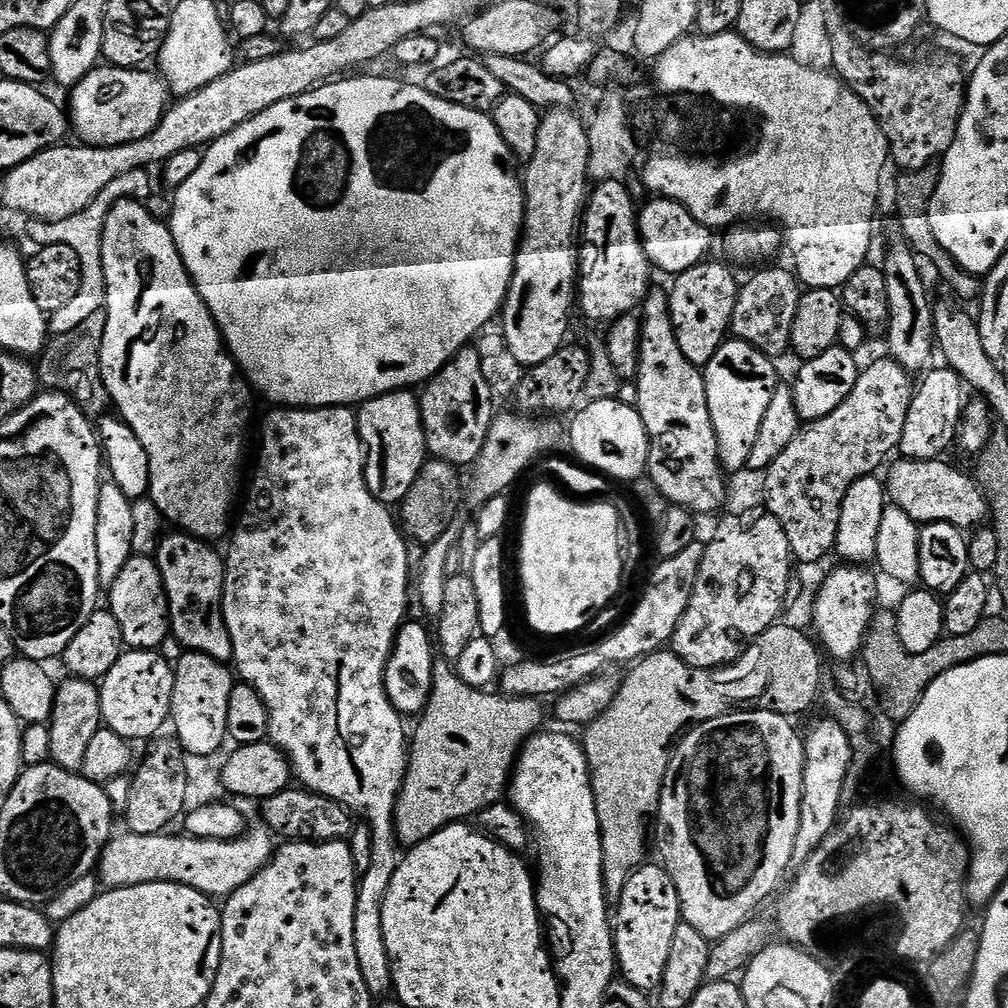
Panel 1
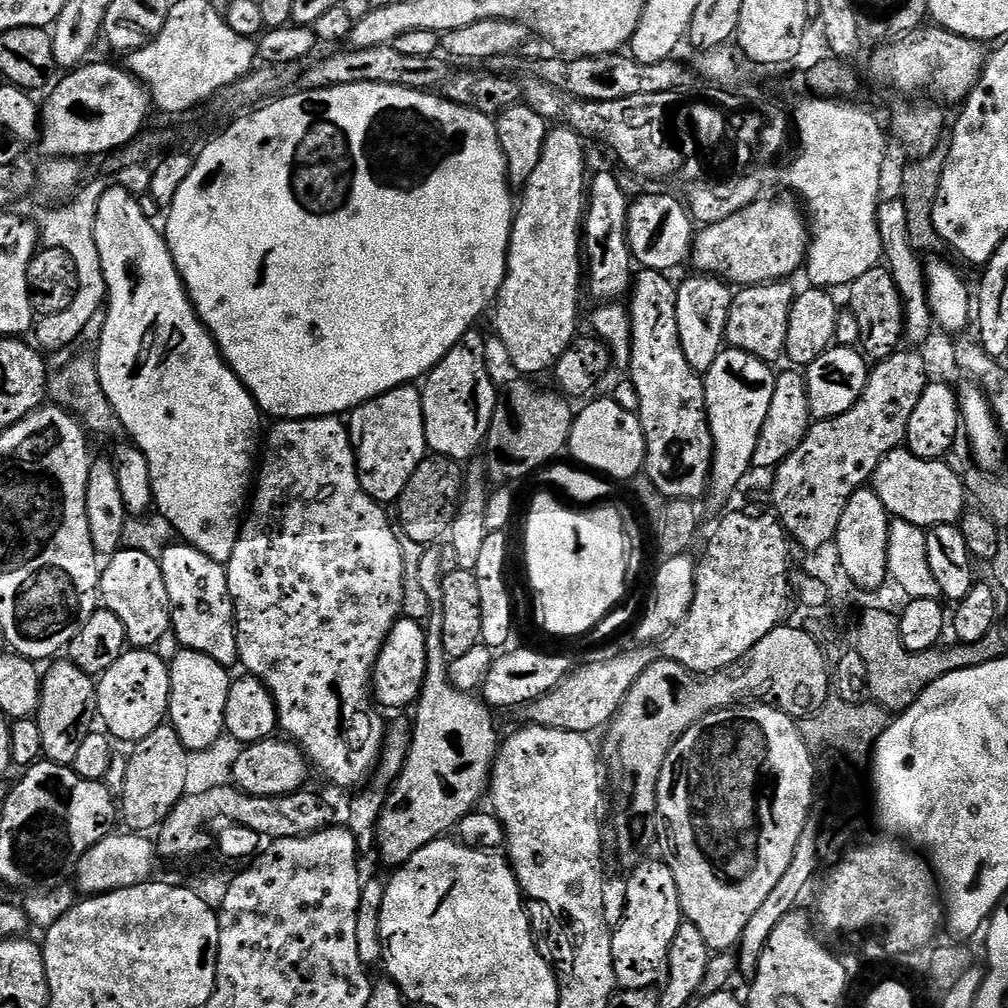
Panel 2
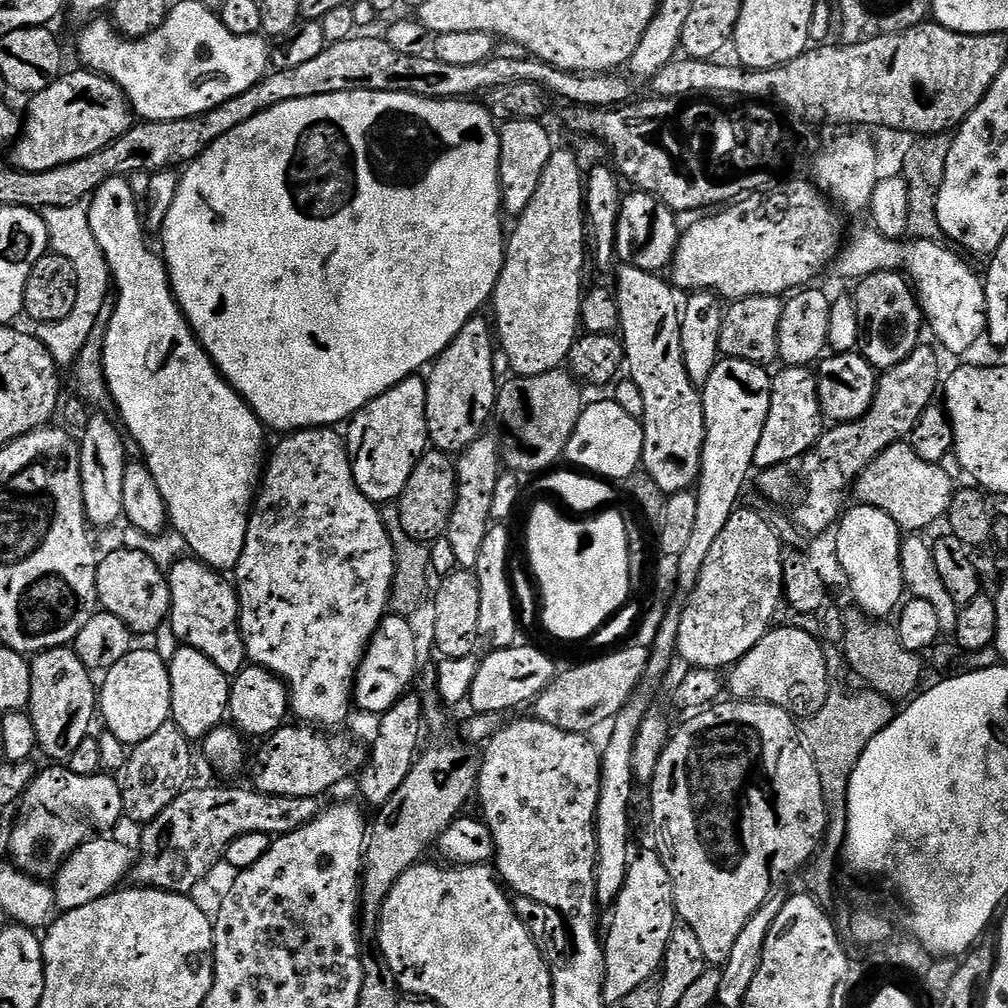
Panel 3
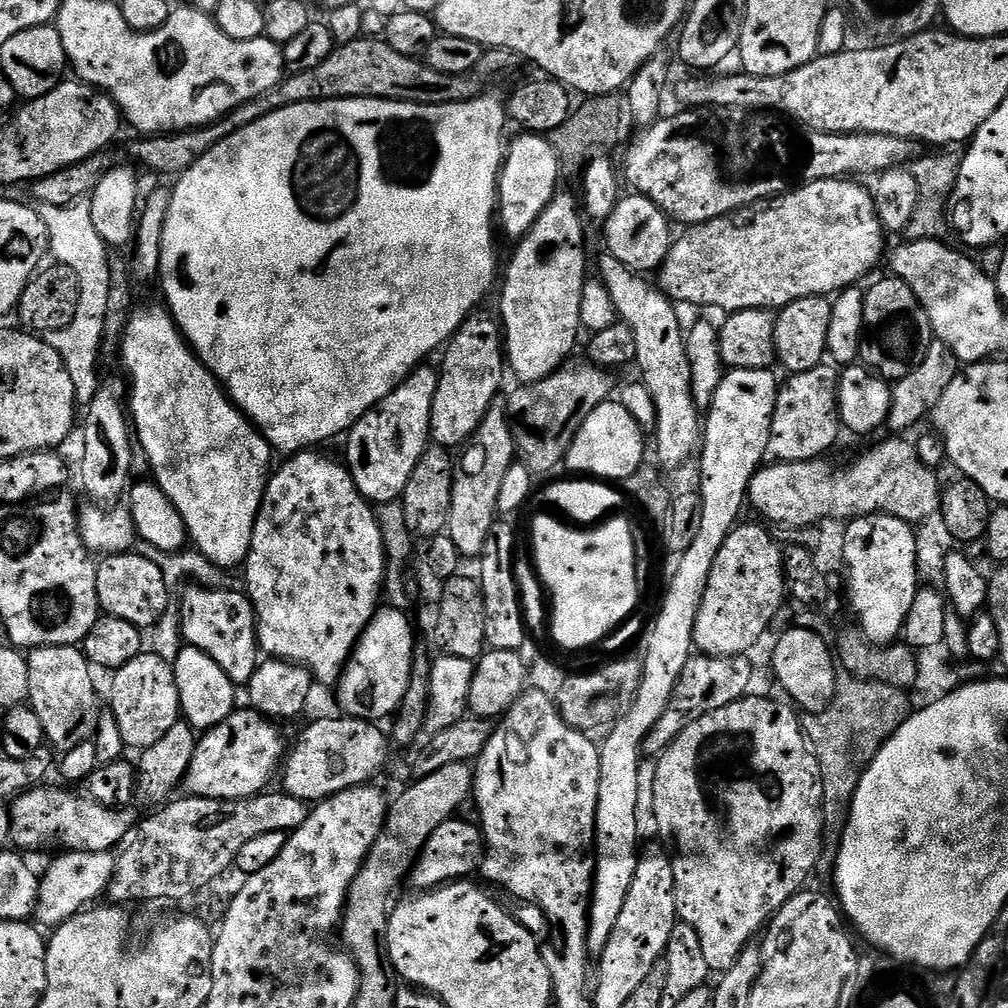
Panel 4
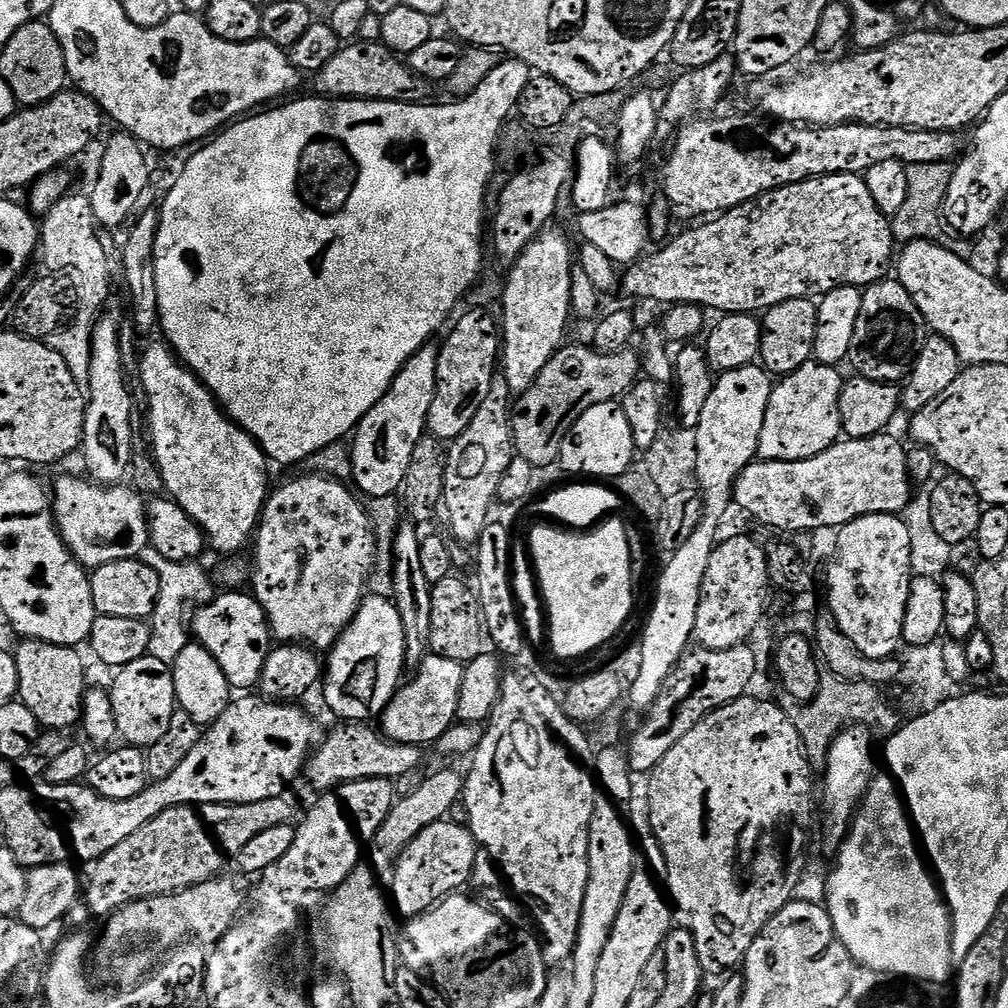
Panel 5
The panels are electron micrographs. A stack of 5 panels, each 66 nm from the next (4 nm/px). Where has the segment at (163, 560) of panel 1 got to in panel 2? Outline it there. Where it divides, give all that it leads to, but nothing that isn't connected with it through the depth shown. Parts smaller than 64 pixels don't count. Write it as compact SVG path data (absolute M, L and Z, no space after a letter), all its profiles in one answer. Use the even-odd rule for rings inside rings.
M173 542L159 558L162 566L162 578L166 578L166 594L170 594L172 607L172 632L181 649L192 648L195 652L214 658L214 662L225 666L235 665L240 659L238 638L236 637L236 611L232 608L232 599L228 589L228 569L214 562L202 550L187 542Z

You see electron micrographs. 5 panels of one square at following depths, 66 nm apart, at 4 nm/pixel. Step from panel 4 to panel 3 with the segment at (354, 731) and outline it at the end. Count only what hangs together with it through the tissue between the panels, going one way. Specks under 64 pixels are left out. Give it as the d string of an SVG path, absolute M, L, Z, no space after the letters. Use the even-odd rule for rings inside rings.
M285 726L277 730L273 736L267 737L256 756L256 769L252 772L251 783L255 791L265 792L267 796L289 796L290 798L323 797L323 792L331 790L335 784L343 782L347 776L355 777L366 763L366 748L355 744L348 736L331 736L331 731L321 730L316 726Z

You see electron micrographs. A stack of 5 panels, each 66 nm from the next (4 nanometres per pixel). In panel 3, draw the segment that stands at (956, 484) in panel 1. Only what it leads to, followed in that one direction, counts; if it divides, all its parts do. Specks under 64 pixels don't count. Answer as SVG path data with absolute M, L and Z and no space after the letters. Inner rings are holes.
M911 443L892 444L856 480L854 496L861 504L869 504L894 518L901 530L908 534L920 534L935 520L943 521L948 514L954 493L952 480L943 472L940 464L931 464L912 449Z

